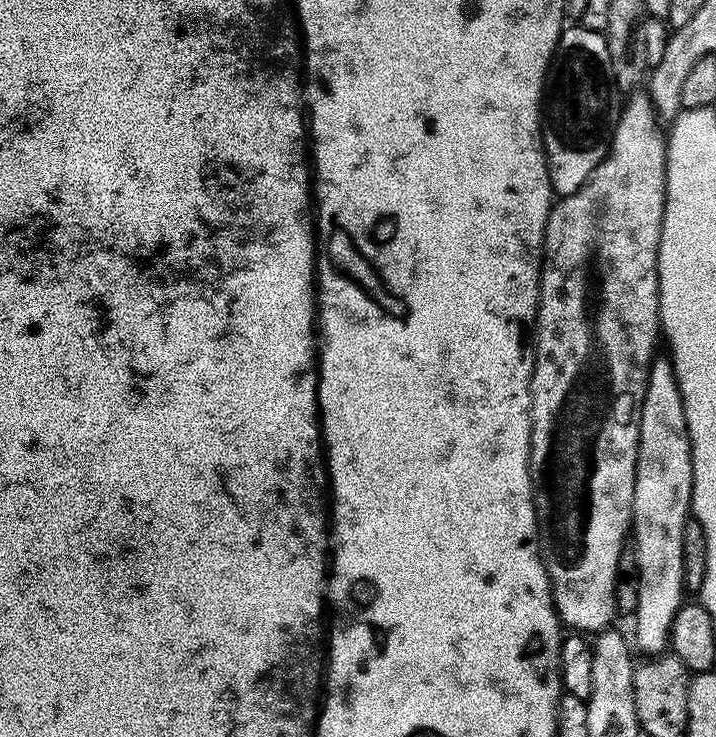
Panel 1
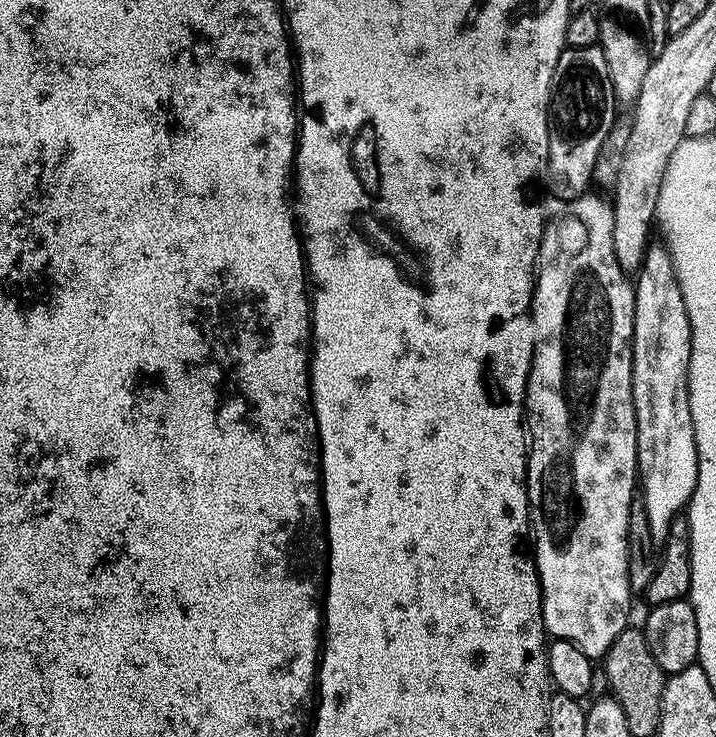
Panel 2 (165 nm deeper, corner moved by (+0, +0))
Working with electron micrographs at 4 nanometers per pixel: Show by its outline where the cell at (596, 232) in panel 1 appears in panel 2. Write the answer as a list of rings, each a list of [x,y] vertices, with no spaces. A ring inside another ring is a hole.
[[[585,194],[585,195],[582,195],[582,196],[579,196],[579,198],[578,198],[578,199],[577,199],[577,200],[569,200],[569,201],[567,201],[567,203],[565,203],[565,204],[564,204],[564,205],[563,205],[563,207],[564,207],[564,213],[562,213],[562,214],[561,214],[561,216],[560,216],[560,217],[558,217],[558,218],[557,218],[557,220],[556,220],[556,221],[554,221],[554,222],[553,222],[553,224],[552,224],[552,221],[551,221],[551,223],[549,223],[549,224],[548,224],[548,225],[547,225],[547,227],[545,227],[545,230],[544,230],[544,237],[543,237],[543,238],[542,238],[542,242],[541,242],[541,243],[540,243],[540,258],[539,258],[539,261],[538,261],[538,271],[537,271],[537,273],[536,273],[536,289],[534,289],[534,290],[533,290],[533,291],[532,291],[532,311],[531,311],[531,314],[532,314],[532,321],[533,321],[533,322],[534,322],[534,354],[533,354],[533,355],[532,355],[532,369],[531,369],[531,370],[530,370],[530,374],[529,374],[529,375],[528,375],[528,393],[527,393],[527,394],[526,394],[526,398],[525,398],[525,399],[524,399],[524,407],[525,407],[525,409],[526,409],[526,436],[527,436],[527,439],[528,439],[528,440],[529,440],[529,441],[530,441],[530,443],[529,443],[529,445],[528,445],[528,479],[527,479],[527,481],[528,481],[528,519],[529,519],[529,521],[530,521],[530,536],[531,536],[531,539],[533,539],[533,538],[534,538],[534,539],[536,539],[536,548],[535,548],[535,544],[534,544],[534,559],[535,559],[535,561],[536,561],[536,573],[538,573],[538,574],[539,574],[539,576],[540,576],[540,593],[541,593],[541,594],[542,594],[542,602],[541,602],[541,603],[540,603],[540,605],[541,605],[541,606],[542,606],[542,614],[543,614],[543,615],[544,615],[544,631],[545,631],[545,633],[547,633],[547,635],[548,635],[548,636],[549,636],[549,637],[552,637],[552,638],[555,638],[555,639],[557,639],[557,640],[565,640],[565,641],[566,641],[566,642],[570,642],[570,643],[571,643],[571,644],[573,644],[573,645],[574,645],[574,646],[578,646],[578,650],[582,650],[582,654],[586,654],[586,655],[587,655],[587,656],[590,656],[590,657],[593,657],[593,658],[603,658],[603,657],[604,657],[604,656],[605,656],[605,654],[606,654],[606,653],[608,653],[608,651],[609,651],[609,650],[610,650],[610,646],[611,646],[611,645],[612,645],[612,643],[613,643],[613,642],[614,642],[614,638],[618,638],[618,634],[622,634],[622,630],[623,630],[623,629],[624,629],[624,628],[627,628],[627,627],[629,627],[629,624],[630,624],[630,620],[628,620],[628,611],[630,611],[630,610],[631,610],[631,608],[632,608],[632,600],[634,600],[634,594],[633,594],[633,592],[631,592],[631,591],[630,591],[630,590],[629,590],[629,588],[628,588],[628,547],[627,547],[627,546],[626,546],[626,518],[630,518],[630,502],[631,502],[631,501],[632,501],[632,499],[634,499],[634,493],[635,493],[635,492],[636,492],[636,491],[637,491],[637,488],[638,488],[638,473],[637,473],[637,470],[636,470],[636,415],[635,415],[635,414],[634,414],[634,398],[633,398],[633,397],[632,397],[632,335],[633,335],[633,334],[634,334],[634,306],[635,306],[635,305],[636,305],[636,290],[635,290],[635,287],[634,287],[634,284],[633,284],[633,281],[632,281],[632,280],[631,280],[631,279],[630,279],[630,276],[629,276],[629,273],[627,273],[627,272],[625,272],[625,271],[624,271],[624,267],[623,267],[623,266],[621,266],[621,265],[620,265],[620,260],[619,260],[619,259],[618,259],[618,258],[617,258],[617,256],[616,256],[616,251],[615,251],[615,250],[614,250],[614,204],[613,204],[613,201],[612,201],[612,200],[611,200],[611,199],[608,199],[608,200],[603,200],[603,198],[602,198],[602,197],[600,197],[600,196],[592,196],[592,195],[593,195],[593,194]]]

